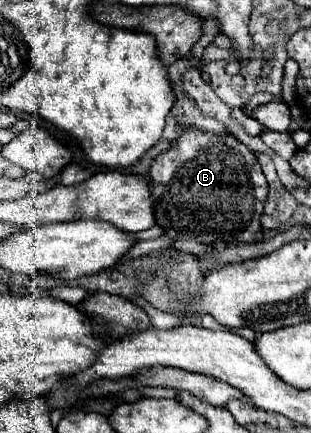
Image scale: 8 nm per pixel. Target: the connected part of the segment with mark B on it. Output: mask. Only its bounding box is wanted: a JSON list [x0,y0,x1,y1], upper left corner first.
[150,125,268,243]

